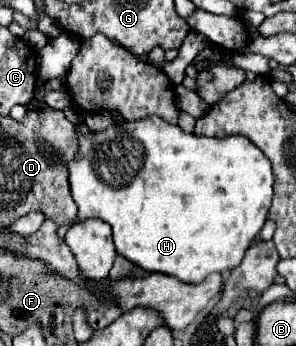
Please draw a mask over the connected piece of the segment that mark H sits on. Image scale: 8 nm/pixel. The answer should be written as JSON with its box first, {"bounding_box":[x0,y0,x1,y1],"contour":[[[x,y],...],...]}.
{"bounding_box":[66,115,274,283],"contour":[[[150,115],[146,119],[138,119],[138,121],[120,119],[120,121],[116,121],[114,125],[106,127],[102,131],[90,131],[90,135],[80,135],[78,137],[78,151],[76,151],[72,161],[66,161],[66,167],[68,167],[70,193],[72,193],[72,199],[78,205],[78,215],[74,217],[74,221],[68,223],[68,227],[72,227],[74,223],[80,223],[84,219],[98,217],[112,227],[114,245],[116,245],[116,251],[122,257],[126,257],[128,261],[136,263],[138,267],[142,267],[150,273],[164,273],[164,275],[176,277],[176,279],[186,281],[186,283],[200,283],[210,273],[222,273],[222,271],[238,267],[242,263],[242,257],[244,257],[246,249],[252,245],[254,237],[260,233],[260,229],[266,221],[266,213],[270,209],[270,201],[272,201],[274,175],[272,175],[270,161],[246,137],[242,137],[242,135],[230,135],[230,137],[222,137],[222,139],[218,139],[218,137],[198,137],[194,133],[182,133],[182,129],[178,125],[166,123],[164,119],[158,119],[156,115],[154,117]]]}

